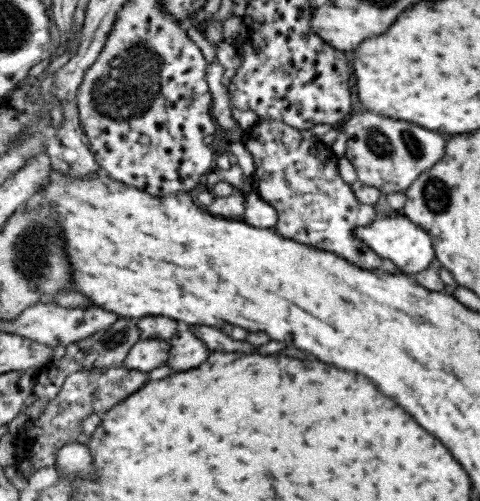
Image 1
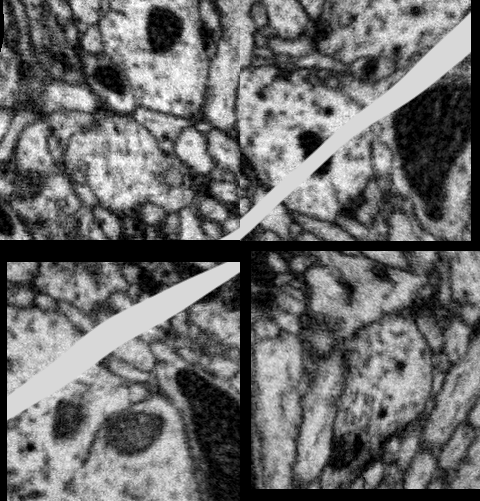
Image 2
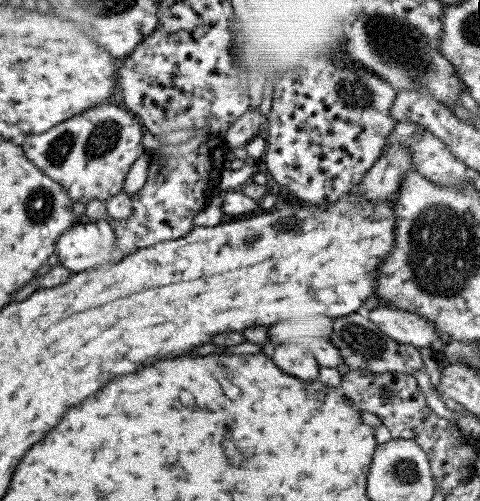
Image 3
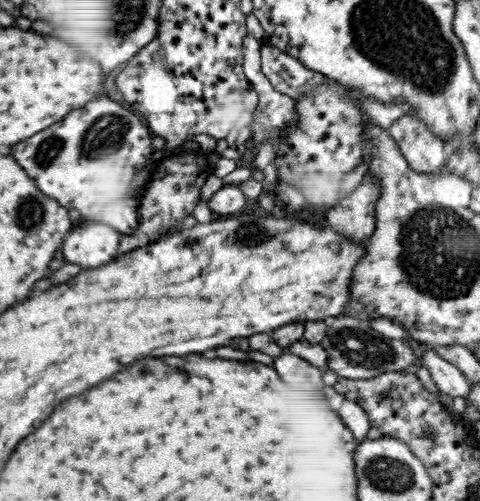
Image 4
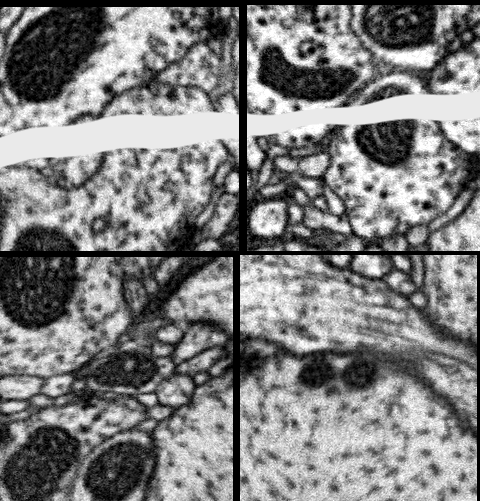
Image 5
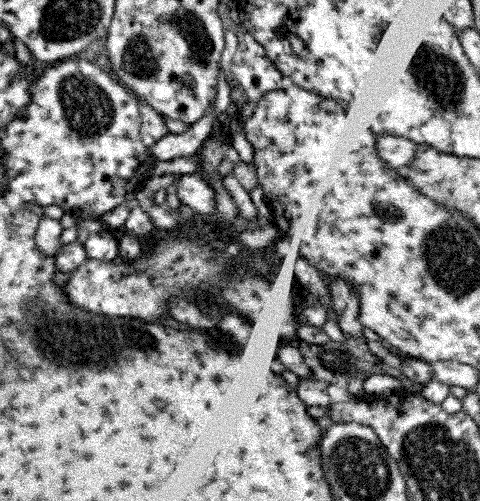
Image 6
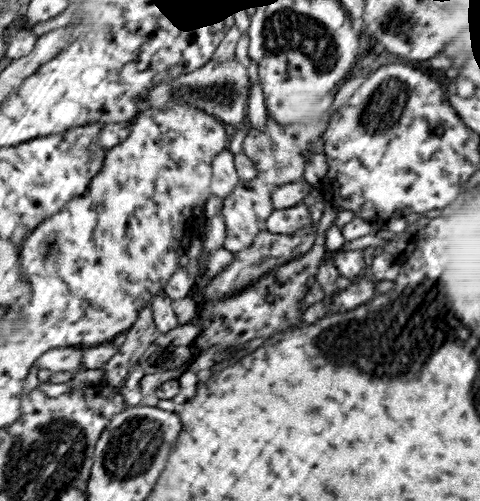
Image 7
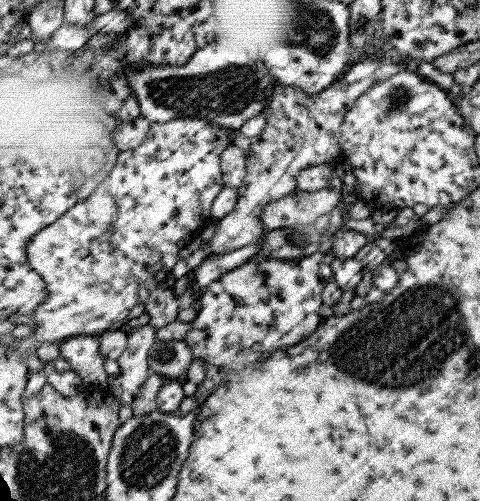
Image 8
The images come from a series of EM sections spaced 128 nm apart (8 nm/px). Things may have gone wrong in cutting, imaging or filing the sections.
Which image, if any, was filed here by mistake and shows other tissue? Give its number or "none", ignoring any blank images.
2

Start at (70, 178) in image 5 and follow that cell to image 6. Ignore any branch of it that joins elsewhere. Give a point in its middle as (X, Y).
(399, 152)

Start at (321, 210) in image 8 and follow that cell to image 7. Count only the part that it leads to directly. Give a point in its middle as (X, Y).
(283, 221)

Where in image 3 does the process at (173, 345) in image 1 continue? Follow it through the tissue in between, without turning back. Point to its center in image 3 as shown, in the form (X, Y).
(293, 359)

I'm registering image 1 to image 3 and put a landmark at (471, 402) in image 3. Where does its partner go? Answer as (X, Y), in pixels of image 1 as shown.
(8, 402)

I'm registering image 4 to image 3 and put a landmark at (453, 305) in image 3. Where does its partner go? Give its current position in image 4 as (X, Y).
(454, 303)

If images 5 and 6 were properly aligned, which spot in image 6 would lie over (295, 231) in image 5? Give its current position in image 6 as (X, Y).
(180, 215)

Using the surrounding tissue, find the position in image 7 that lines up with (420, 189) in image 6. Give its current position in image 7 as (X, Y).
(77, 177)

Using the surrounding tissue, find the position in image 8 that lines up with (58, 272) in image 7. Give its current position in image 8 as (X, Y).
(56, 266)

